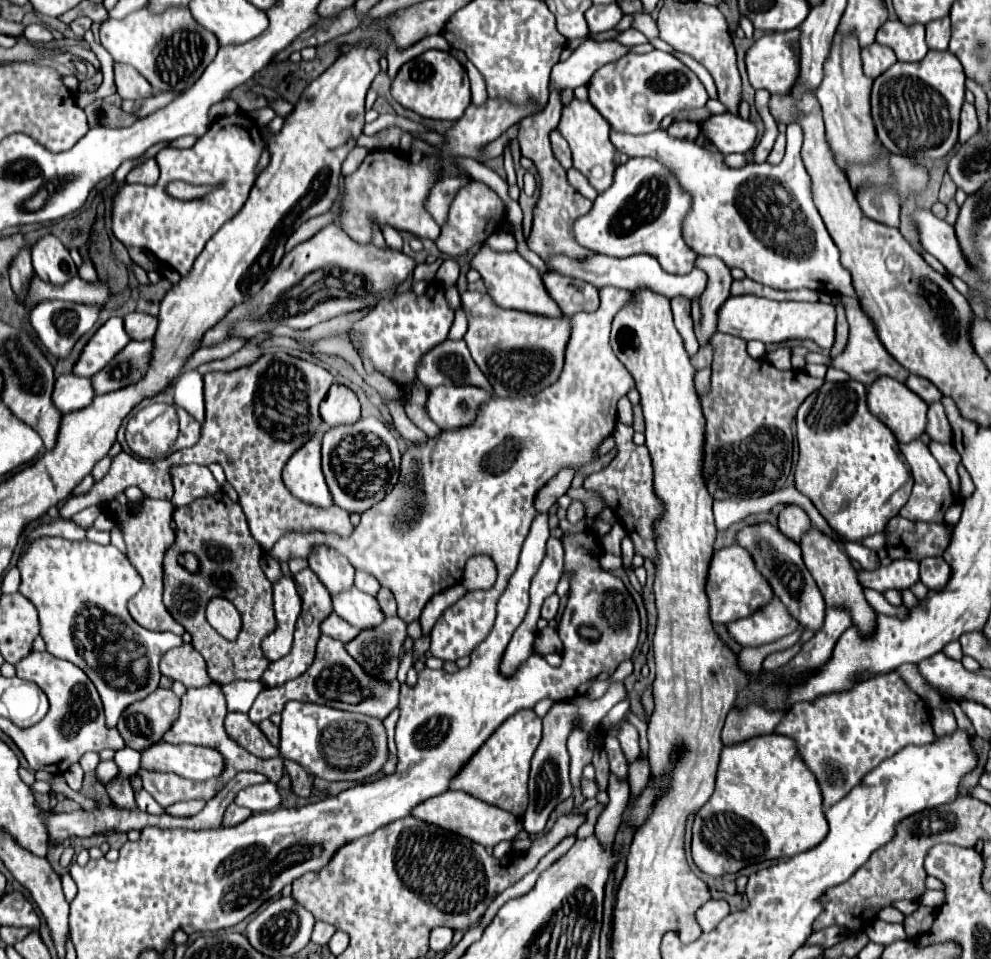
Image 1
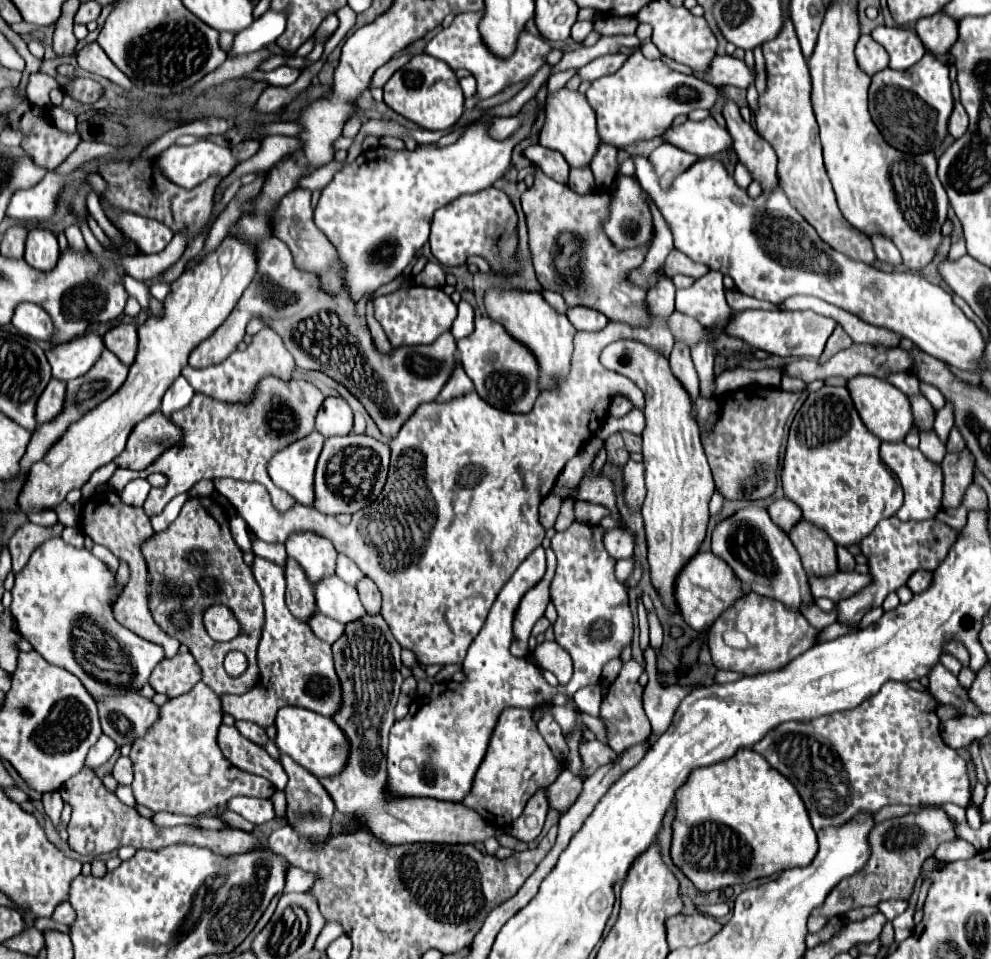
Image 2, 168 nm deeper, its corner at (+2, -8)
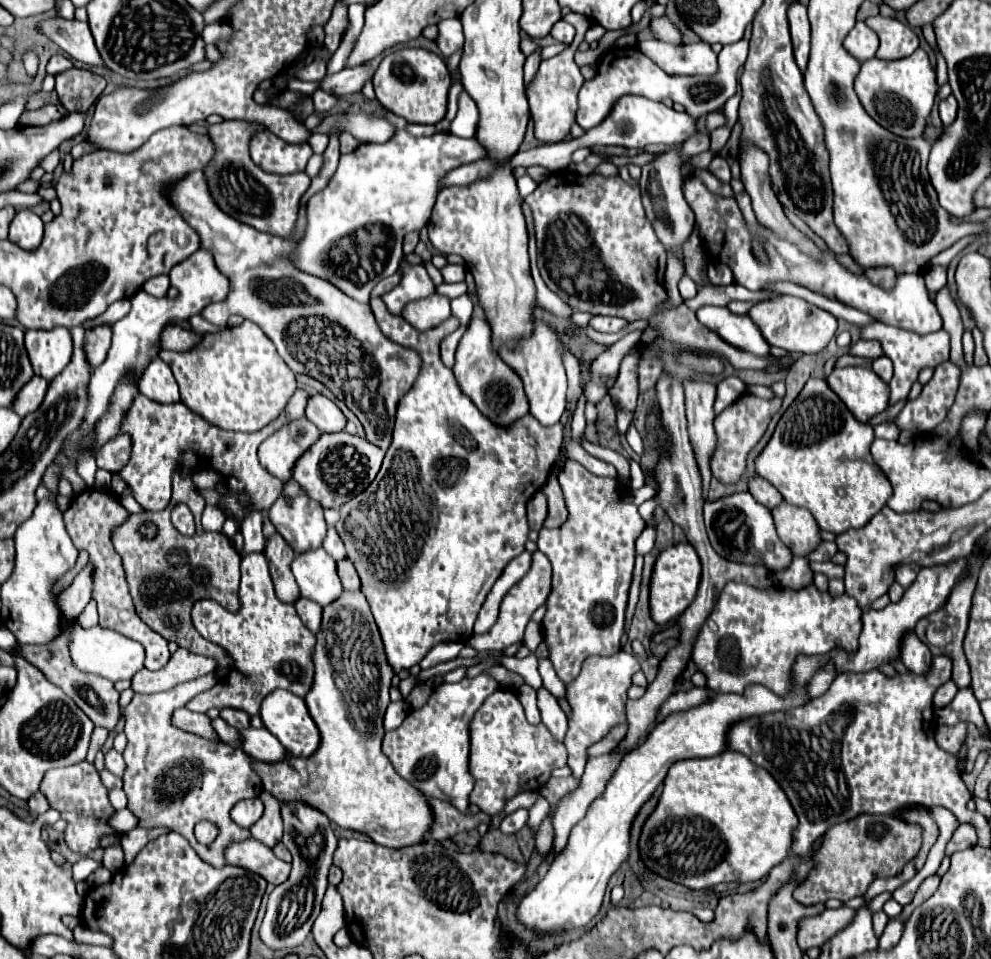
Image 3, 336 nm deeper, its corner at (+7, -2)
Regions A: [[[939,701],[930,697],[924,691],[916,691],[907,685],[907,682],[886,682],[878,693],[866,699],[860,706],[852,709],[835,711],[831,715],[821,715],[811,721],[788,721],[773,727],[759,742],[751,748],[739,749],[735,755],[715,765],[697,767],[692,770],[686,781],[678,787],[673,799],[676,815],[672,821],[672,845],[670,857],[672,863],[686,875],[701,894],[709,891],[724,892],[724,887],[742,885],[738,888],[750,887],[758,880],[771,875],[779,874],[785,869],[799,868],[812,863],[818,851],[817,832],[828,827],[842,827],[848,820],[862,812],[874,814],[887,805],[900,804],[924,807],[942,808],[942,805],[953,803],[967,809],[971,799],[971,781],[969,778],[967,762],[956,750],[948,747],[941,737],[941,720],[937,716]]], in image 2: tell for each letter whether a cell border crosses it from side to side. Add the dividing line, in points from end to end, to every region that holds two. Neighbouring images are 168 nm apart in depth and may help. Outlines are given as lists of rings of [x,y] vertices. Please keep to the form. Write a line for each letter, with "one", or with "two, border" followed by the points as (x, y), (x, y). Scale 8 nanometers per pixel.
A: two, border (751, 749), (783, 774), (794, 787), (807, 811), (812, 828), (817, 831)

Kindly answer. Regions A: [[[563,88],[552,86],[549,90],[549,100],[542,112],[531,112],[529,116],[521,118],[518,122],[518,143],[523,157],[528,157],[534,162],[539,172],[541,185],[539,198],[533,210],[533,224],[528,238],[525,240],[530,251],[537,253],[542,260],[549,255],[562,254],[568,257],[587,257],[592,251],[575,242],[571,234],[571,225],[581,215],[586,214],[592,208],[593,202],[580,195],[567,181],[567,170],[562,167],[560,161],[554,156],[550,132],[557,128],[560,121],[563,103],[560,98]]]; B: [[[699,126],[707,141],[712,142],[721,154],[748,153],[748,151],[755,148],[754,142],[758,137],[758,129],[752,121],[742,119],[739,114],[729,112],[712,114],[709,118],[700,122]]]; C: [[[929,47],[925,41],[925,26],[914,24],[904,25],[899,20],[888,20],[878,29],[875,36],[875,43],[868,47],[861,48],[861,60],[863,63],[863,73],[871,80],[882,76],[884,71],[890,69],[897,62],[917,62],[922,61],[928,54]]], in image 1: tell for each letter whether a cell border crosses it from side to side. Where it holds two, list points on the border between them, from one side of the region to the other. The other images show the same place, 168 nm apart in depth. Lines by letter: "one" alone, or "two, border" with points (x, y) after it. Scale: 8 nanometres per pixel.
A: one
B: one
C: two, border (875, 42), (887, 46), (898, 61)

